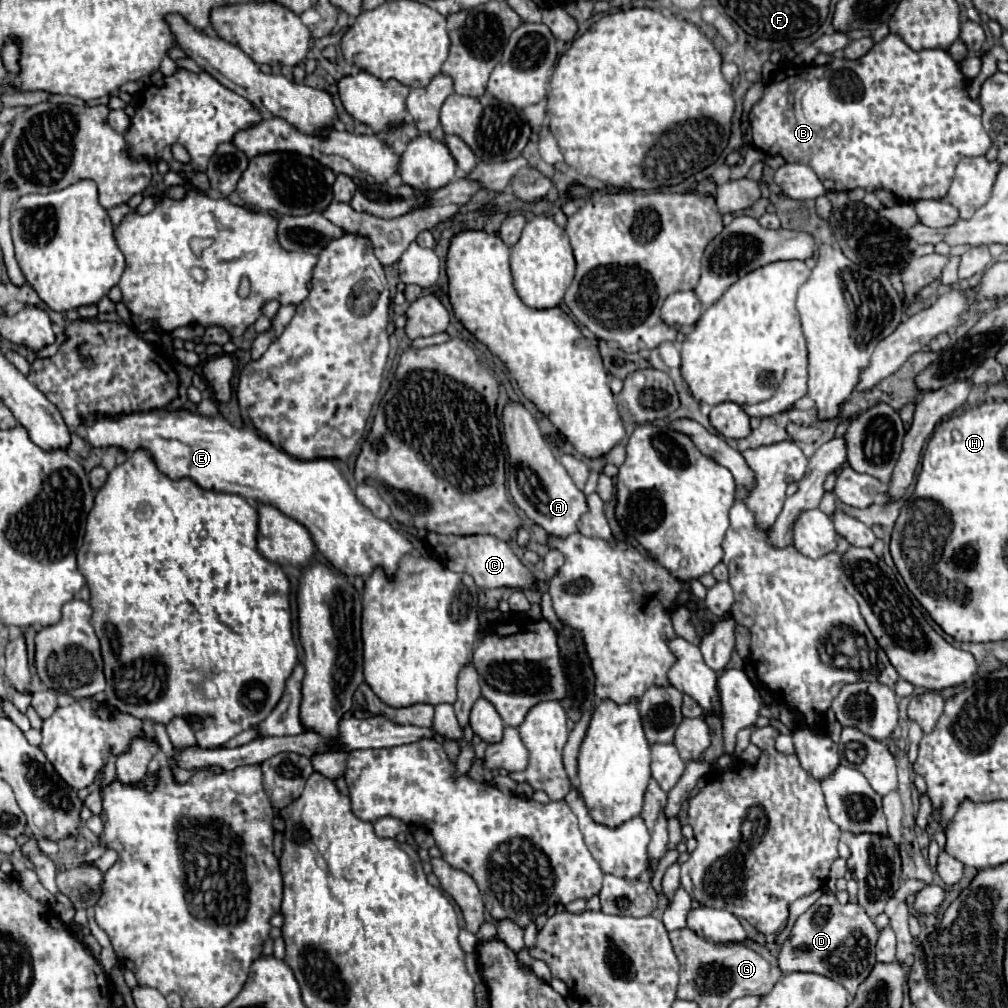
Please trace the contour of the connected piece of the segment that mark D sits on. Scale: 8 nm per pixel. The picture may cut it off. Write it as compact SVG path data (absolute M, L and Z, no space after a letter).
M822 895L806 913L802 913L790 937L782 943L778 951L778 967L782 973L818 973L830 977L844 985L848 993L856 993L858 985L868 977L870 969L876 965L874 945L878 939L878 929L866 911L858 903L838 903L832 895Z

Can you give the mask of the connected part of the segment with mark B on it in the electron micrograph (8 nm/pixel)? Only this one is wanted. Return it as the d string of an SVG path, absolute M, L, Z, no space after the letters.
M890 33L884 41L876 43L864 57L850 61L850 59L832 59L830 63L816 67L808 65L800 69L798 73L788 73L786 67L778 71L772 81L766 85L762 99L752 107L750 111L750 123L752 123L752 141L758 149L762 149L766 155L782 155L788 163L804 163L812 167L812 171L818 175L826 191L850 191L856 187L862 187L864 191L876 191L886 189L892 191L900 201L914 203L920 199L940 199L946 195L954 169L962 157L978 157L986 155L992 141L988 133L982 129L982 107L978 101L972 101L966 93L966 79L962 77L958 63L948 55L948 51L934 49L934 51L914 51L910 49L898 35Z

